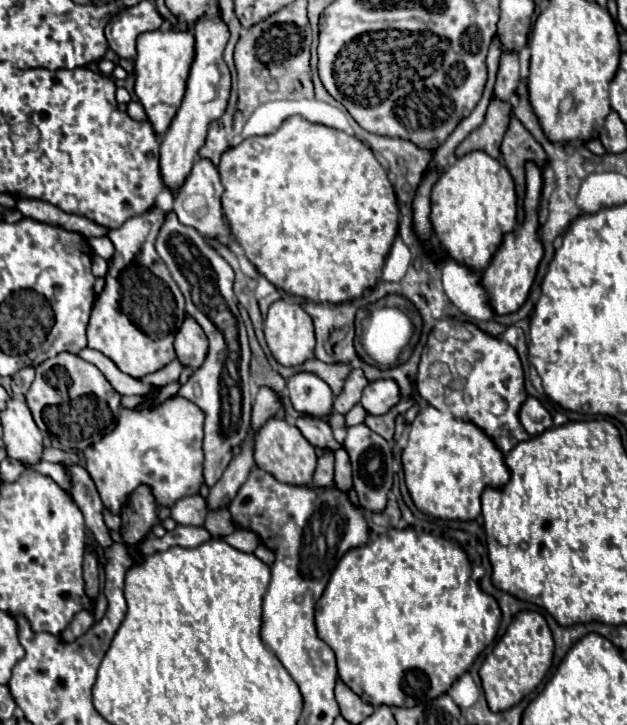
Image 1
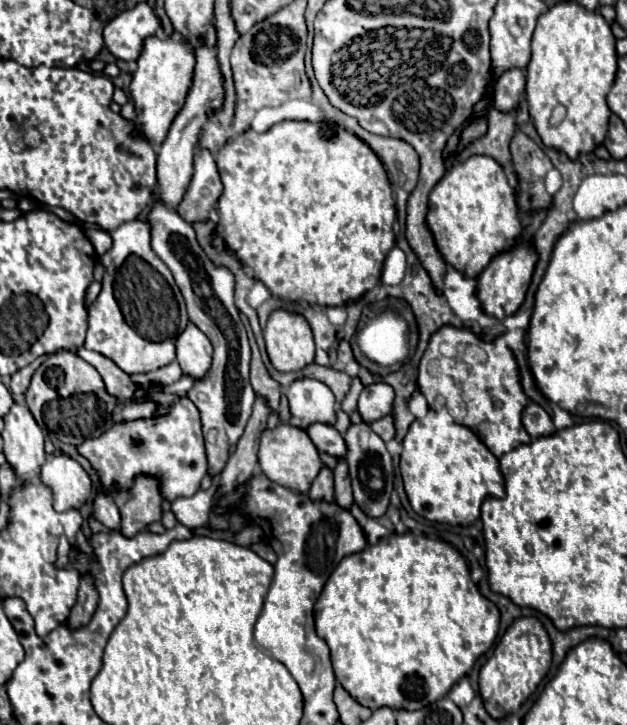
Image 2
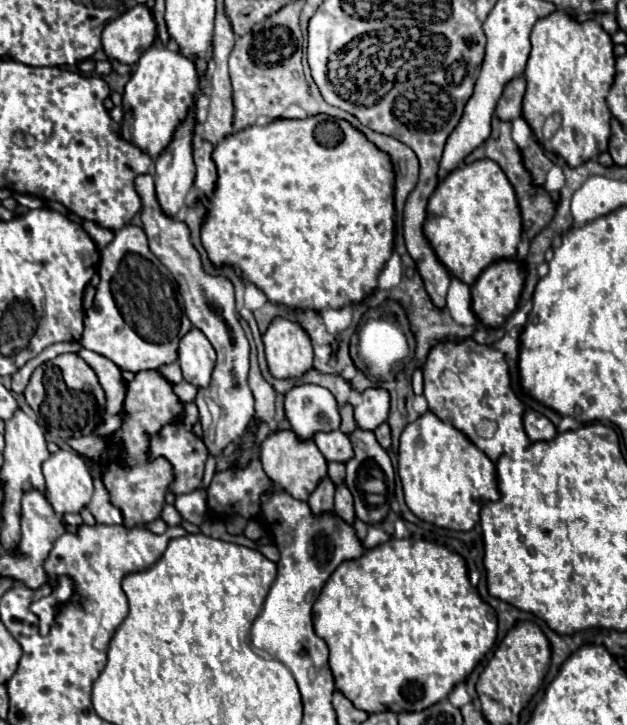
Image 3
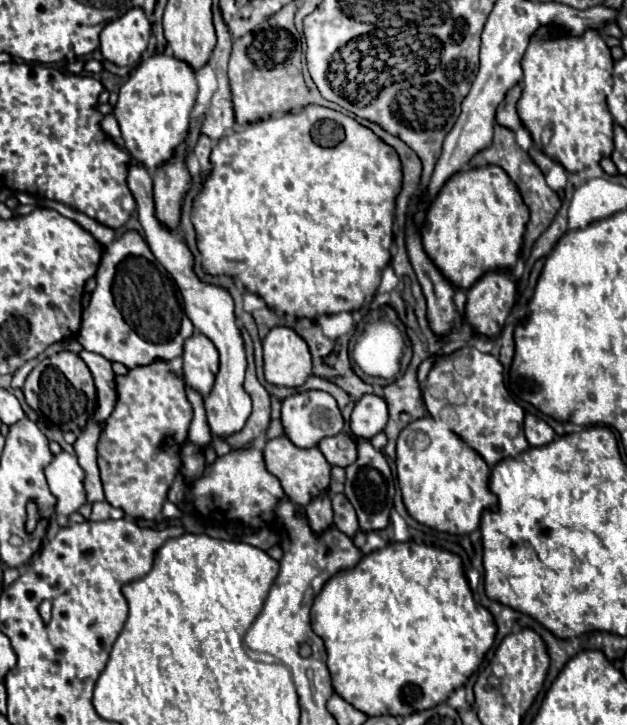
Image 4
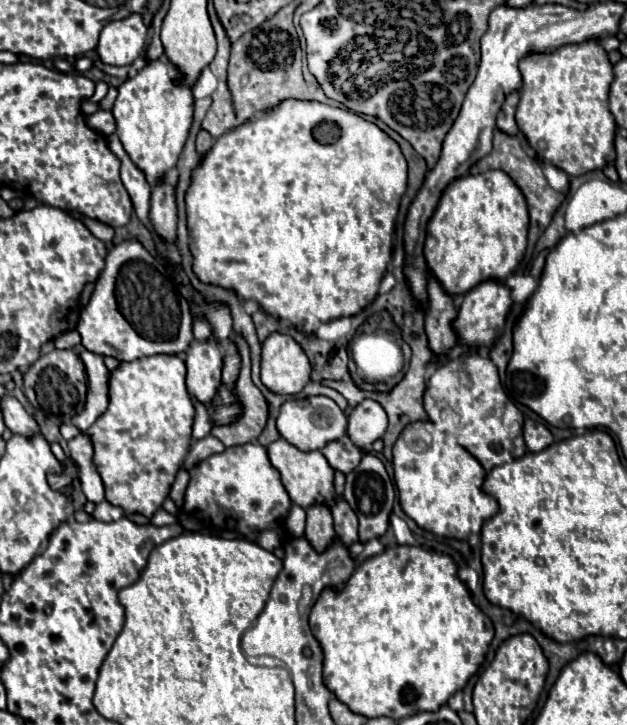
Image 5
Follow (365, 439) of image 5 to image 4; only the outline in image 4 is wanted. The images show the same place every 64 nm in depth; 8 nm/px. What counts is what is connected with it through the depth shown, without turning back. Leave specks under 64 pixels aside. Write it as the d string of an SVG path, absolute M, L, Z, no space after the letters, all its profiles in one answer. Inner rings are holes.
M364 394L352 410L350 428L356 438L372 438L380 430L384 430L386 422L388 422L386 400L378 394Z

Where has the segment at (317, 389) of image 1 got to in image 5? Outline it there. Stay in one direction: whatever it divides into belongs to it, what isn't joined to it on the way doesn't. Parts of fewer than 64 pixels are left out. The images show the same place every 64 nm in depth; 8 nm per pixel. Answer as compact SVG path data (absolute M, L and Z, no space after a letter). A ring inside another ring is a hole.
M308 396L302 400L288 400L280 406L278 432L284 440L294 444L298 450L310 452L324 448L330 440L338 440L346 432L346 416L338 404L328 396Z

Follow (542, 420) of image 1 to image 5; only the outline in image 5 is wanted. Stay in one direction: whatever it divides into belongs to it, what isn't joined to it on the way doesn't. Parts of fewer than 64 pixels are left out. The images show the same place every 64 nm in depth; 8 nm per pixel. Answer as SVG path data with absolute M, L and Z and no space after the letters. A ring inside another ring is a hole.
M528 418L524 422L524 442L530 452L540 452L554 442L554 436L542 422Z

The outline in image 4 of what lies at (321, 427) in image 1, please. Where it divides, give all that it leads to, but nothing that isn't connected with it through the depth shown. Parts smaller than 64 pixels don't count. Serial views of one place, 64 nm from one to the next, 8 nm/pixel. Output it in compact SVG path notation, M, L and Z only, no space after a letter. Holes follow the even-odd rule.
M342 432L336 436L328 436L328 440L320 440L318 448L332 466L346 468L356 460L356 440Z

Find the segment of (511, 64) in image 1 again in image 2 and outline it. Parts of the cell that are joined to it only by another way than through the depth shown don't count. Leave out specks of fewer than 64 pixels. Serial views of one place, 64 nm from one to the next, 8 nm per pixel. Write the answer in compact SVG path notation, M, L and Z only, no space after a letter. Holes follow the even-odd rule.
M508 68L498 80L494 90L494 106L502 112L514 110L520 102L520 94L524 90L524 74L520 68Z

